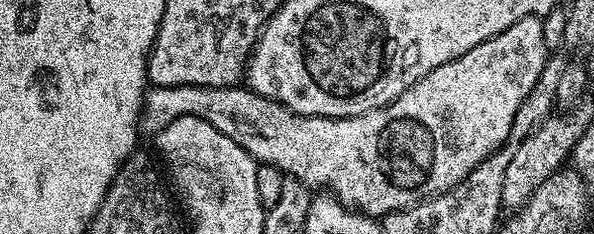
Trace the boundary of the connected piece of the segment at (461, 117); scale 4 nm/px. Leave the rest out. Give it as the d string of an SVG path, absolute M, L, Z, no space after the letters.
M526 16L521 18L521 22L513 22L513 26L501 30L501 34L473 46L473 50L461 54L461 58L453 58L449 62L437 66L437 70L429 70L429 74L425 74L417 83L409 86L409 90L402 92L393 102L389 102L377 110L369 110L365 114L357 114L356 116L302 116L293 110L289 110L283 104L279 104L276 100L257 95L256 92L251 91L246 86L236 86L234 88L210 88L209 86L169 86L168 88L161 88L155 86L143 97L141 128L144 133L158 134L165 126L169 126L169 122L173 122L177 118L196 116L205 122L209 122L209 126L217 126L217 130L221 130L221 134L225 134L225 138L233 138L233 142L237 142L237 146L244 148L259 164L277 166L282 170L284 176L293 176L312 190L326 190L330 195L336 196L346 208L353 208L356 212L363 212L366 216L382 218L389 212L410 208L412 204L417 204L420 200L430 200L431 197L438 196L440 192L448 192L449 189L461 183L478 164L485 162L485 158L489 158L497 149L504 147L510 141L511 127L517 118L517 110L521 110L529 90L533 90L533 86L548 59L549 53L545 46L542 19L538 16Z

